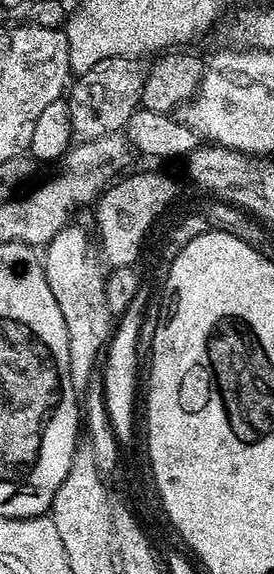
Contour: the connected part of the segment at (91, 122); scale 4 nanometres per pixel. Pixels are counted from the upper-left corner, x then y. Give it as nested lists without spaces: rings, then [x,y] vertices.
[[[137,57],[104,59],[90,71],[82,71],[68,88],[67,102],[71,109],[71,129],[77,143],[91,143],[108,135],[124,132],[129,119],[141,107],[146,68]]]

